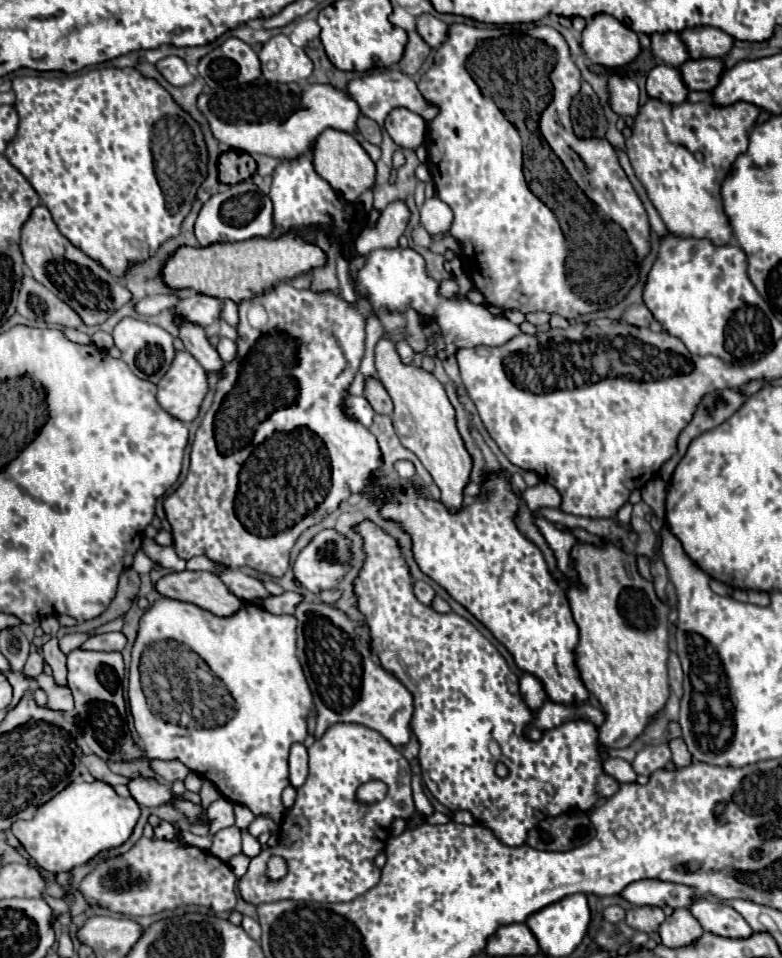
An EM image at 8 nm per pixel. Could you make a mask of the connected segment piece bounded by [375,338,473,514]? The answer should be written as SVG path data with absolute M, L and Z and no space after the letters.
M381 338L375 346L375 368L379 380L385 384L389 396L393 398L393 426L401 440L401 444L415 452L427 472L433 476L433 482L441 490L441 504L457 514L463 508L463 492L469 484L473 458L465 448L465 442L457 430L455 408L451 406L445 388L435 380L433 374L423 368L415 368L413 364L403 364L395 350L395 344L387 338Z

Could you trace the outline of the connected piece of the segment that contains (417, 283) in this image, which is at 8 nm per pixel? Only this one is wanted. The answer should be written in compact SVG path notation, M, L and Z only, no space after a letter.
M379 248L371 250L367 254L367 260L363 268L357 270L357 274L351 274L353 290L359 298L367 298L373 306L373 314L381 308L393 314L405 314L409 308L413 308L417 314L425 316L427 320L435 320L441 328L441 336L445 340L445 348L437 350L439 360L447 360L449 356L455 356L461 348L473 348L473 346L503 346L513 336L517 336L521 330L519 326L511 324L503 316L491 314L485 306L473 304L467 298L451 296L445 298L439 294L439 284L433 280L425 268L425 260L419 252L413 248Z

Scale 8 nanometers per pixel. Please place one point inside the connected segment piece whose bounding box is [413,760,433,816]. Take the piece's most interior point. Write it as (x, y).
(422, 804)

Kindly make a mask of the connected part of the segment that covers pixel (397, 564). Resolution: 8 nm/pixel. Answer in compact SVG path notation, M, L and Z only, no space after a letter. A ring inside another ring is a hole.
M361 520L359 524L353 526L353 530L363 538L363 552L365 552L365 562L363 562L363 568L359 570L357 578L353 580L353 592L355 596L359 598L357 600L357 608L361 610L363 614L363 622L369 630L369 636L371 636L371 648L373 652L379 656L381 660L381 666L391 672L395 678L399 678L399 682L413 694L413 700L415 700L415 712L413 712L413 732L421 744L421 750L419 750L419 764L421 764L421 772L423 772L423 782L427 784L427 788L431 790L431 794L443 804L447 806L451 812L457 812L457 810L469 810L481 824L485 824L487 828L493 830L493 834L497 834L497 838L501 838L501 842L505 842L507 846L521 846L527 838L527 832L541 820L541 818L547 818L547 816L559 816L559 814L565 814L569 810L583 810L587 812L599 798L609 798L609 794L615 794L617 792L617 782L613 782L613 778L605 778L605 774L601 774L601 756L597 752L597 728L591 724L591 722L585 722L585 720L575 720L575 722L565 722L561 724L559 728L553 728L549 732L543 734L543 738L539 742L529 742L525 740L523 736L523 730L525 726L531 722L533 718L533 710L529 710L525 706L525 702L521 700L519 696L519 680L517 676L507 668L507 662L505 658L497 652L497 648L483 636L479 634L479 630L469 622L465 620L463 616L455 614L455 612L449 612L449 614L439 614L435 612L433 608L421 604L417 598L415 598L415 592L413 592L413 580L411 580L411 572L409 568L405 566L405 558L401 554L401 546L399 542L387 534L381 526L377 526L375 522L371 520ZM491 744L497 744L497 754L495 750L491 750ZM497 762L503 762L507 768L509 768L509 774L505 778L499 778L495 774L495 764Z

